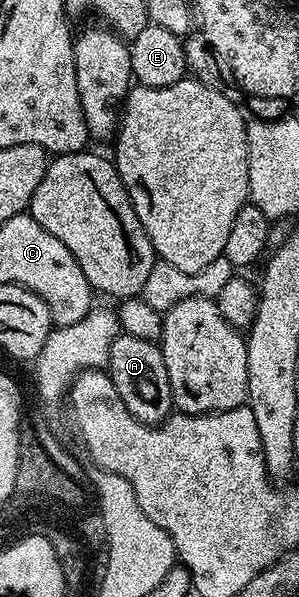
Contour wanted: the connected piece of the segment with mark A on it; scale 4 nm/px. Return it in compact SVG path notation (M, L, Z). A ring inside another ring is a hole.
M120 334L110 347L108 375L112 386L116 386L116 394L120 394L120 402L142 424L161 424L171 415L174 399L170 393L168 370L164 370L162 349L155 341L145 340Z

